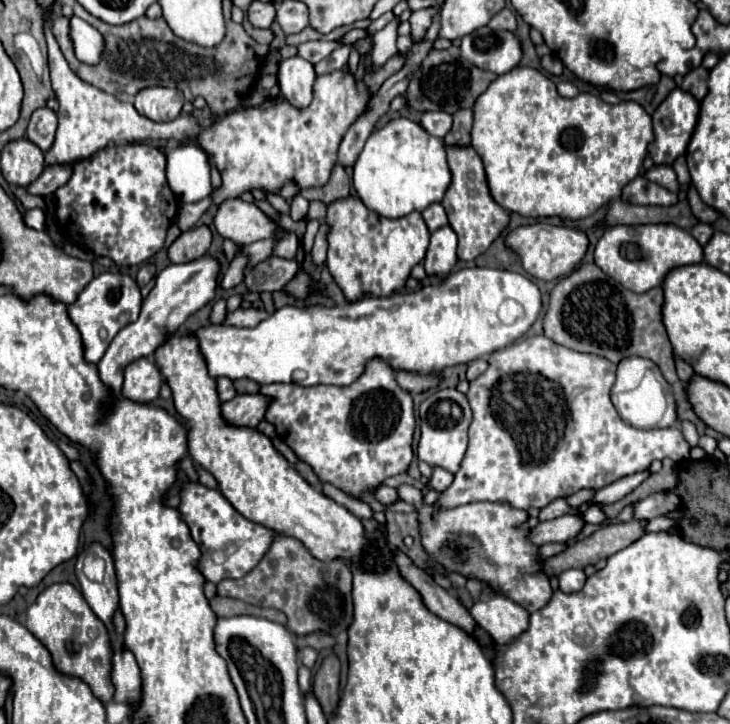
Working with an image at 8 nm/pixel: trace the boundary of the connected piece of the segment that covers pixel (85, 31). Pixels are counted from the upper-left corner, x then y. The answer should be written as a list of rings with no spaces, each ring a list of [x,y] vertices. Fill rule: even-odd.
[[[72,17],[70,21],[70,37],[74,41],[74,51],[76,51],[76,57],[82,61],[82,63],[98,63],[98,57],[102,55],[102,35],[92,27],[88,25],[86,21],[78,19],[78,17]]]

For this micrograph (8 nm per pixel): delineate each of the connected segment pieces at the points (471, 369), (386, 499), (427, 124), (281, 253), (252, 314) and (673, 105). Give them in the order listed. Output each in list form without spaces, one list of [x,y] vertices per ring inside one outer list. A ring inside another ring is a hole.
[[[476,359],[476,361],[468,363],[468,371],[466,371],[468,381],[474,381],[474,379],[476,379],[478,375],[482,375],[486,369],[488,369],[488,361],[486,361],[486,359]]]
[[[380,485],[380,487],[374,491],[374,499],[380,501],[382,505],[388,505],[388,503],[396,501],[396,489],[386,487],[386,485]]]
[[[426,111],[426,113],[422,115],[420,125],[422,125],[430,135],[434,135],[434,137],[438,137],[438,139],[444,139],[444,135],[446,135],[446,133],[450,131],[450,127],[452,127],[452,115],[450,115],[450,113],[442,113],[442,111],[438,111],[438,113]]]
[[[287,231],[284,237],[276,245],[274,256],[293,259],[298,249],[298,239],[293,231]]]
[[[236,309],[234,313],[226,315],[226,325],[234,325],[234,327],[256,327],[260,321],[264,321],[268,317],[268,313],[264,309]]]
[[[680,87],[672,89],[668,97],[658,105],[652,115],[656,137],[648,147],[656,165],[672,165],[672,161],[686,151],[698,119],[698,111],[698,99]],[[662,119],[668,119],[670,127],[664,127]]]

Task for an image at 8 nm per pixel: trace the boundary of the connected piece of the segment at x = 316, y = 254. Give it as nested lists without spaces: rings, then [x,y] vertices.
[[[320,225],[320,231],[314,239],[314,247],[312,247],[312,263],[316,267],[324,265],[326,263],[326,249],[328,249],[328,243],[326,243],[326,227]]]

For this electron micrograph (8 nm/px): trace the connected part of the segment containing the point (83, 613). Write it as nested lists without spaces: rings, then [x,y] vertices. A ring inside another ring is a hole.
[[[56,583],[42,591],[28,607],[26,629],[52,653],[54,665],[66,675],[80,677],[104,703],[110,703],[114,687],[110,683],[110,639],[106,627],[92,613],[82,593],[70,583]]]

